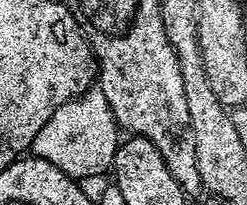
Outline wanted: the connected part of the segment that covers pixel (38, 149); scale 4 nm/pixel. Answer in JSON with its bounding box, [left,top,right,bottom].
[32,86,120,182]

